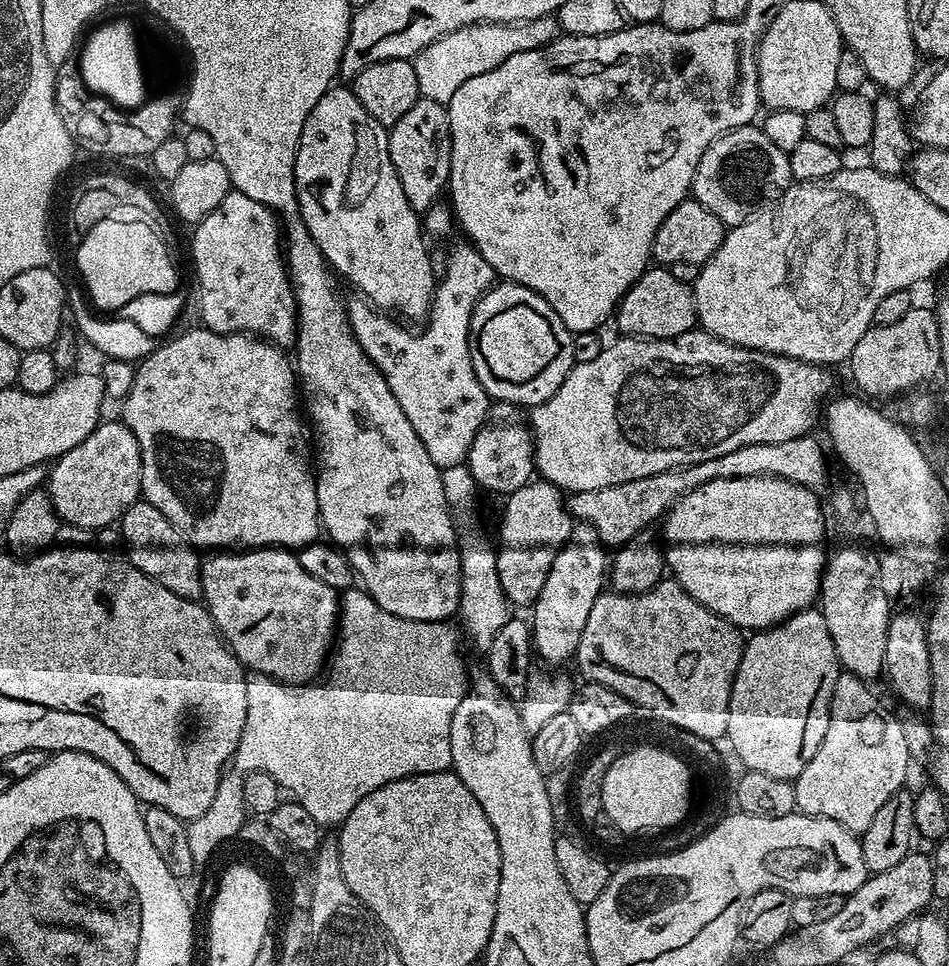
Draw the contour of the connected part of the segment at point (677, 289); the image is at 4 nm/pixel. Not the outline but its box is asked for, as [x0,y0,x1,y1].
[614,267,698,340]

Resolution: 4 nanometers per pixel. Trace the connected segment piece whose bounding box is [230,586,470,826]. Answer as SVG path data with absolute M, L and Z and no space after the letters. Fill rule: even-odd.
M353 586L340 596L340 618L338 621L338 648L340 644L340 653L333 655L330 660L330 671L327 673L328 681L325 684L321 682L309 682L307 684L281 684L280 681L270 678L261 672L249 671L246 675L246 726L242 730L242 738L238 742L236 752L232 755L230 761L231 767L237 768L240 774L247 774L250 772L265 772L270 774L270 778L274 778L279 782L281 789L291 799L297 800L302 806L306 806L306 811L314 817L314 822L318 822L321 826L339 826L343 824L344 819L350 814L350 810L354 810L354 806L358 806L358 802L362 802L362 798L366 798L366 794L370 794L374 790L378 790L382 786L386 786L395 780L401 780L407 776L417 776L418 774L426 774L427 772L446 772L451 769L452 755L450 754L450 722L454 718L454 710L458 710L458 702L462 702L462 698L468 692L470 687L470 672L466 667L464 669L464 656L460 653L460 640L456 637L456 632L452 629L453 625L448 622L441 622L435 620L434 622L422 622L421 620L411 620L410 618L398 618L398 614L390 614L386 610L382 610L382 606L378 606L378 602L374 602L374 598L363 587Z

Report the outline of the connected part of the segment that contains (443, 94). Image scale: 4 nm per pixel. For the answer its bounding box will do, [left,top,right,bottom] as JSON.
[412,15,558,106]

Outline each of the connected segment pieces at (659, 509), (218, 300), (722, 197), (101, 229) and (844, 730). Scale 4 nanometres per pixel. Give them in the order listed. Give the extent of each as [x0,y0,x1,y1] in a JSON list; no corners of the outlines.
[[567,434,828,546],[192,190,296,346],[691,126,793,226],[76,219,177,310],[795,671,910,834]]

